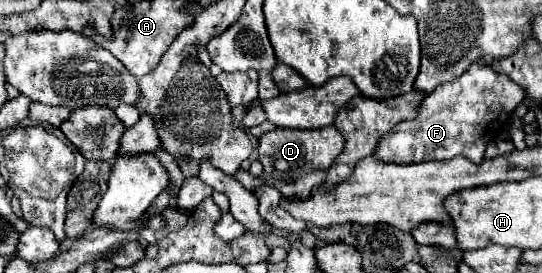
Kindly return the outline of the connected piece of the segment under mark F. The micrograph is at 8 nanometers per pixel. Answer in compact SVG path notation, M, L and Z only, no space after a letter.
M473 62L457 80L441 84L427 94L417 108L417 118L403 120L387 132L379 140L373 156L389 164L417 164L425 160L455 158L461 154L479 164L483 162L485 148L489 144L487 134L496 134L497 126L508 123L501 120L513 116L511 112L521 100L521 86L511 82L507 76L493 72L491 66Z

